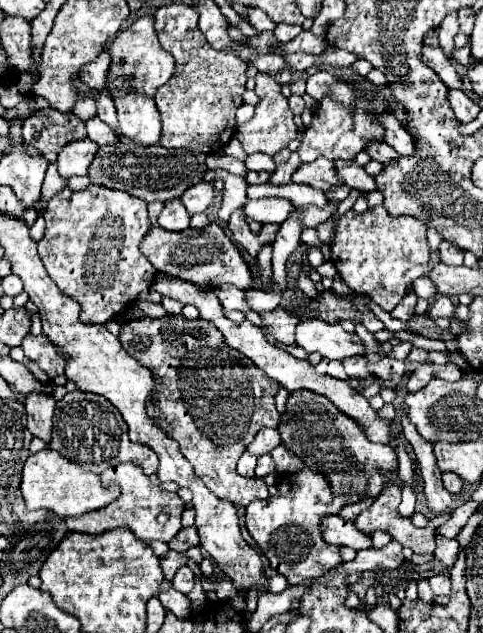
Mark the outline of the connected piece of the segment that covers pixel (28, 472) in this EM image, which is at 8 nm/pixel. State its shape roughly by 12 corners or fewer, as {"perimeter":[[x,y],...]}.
{"perimeter":[[50,448],[28,456],[28,510],[80,516],[116,500],[98,474]]}

